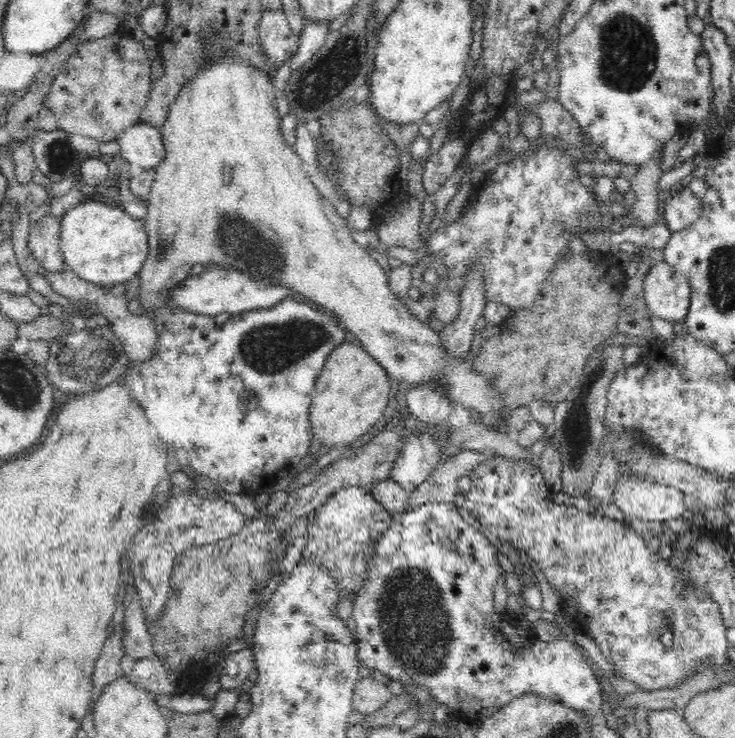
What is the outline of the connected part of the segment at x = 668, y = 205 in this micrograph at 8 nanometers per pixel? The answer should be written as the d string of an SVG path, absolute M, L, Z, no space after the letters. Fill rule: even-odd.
M685 191L672 195L662 205L662 218L670 231L684 230L699 218L703 199Z

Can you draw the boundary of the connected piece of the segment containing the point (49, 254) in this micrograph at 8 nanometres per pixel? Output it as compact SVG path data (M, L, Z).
M48 214L36 220L29 230L28 248L47 272L60 272L65 269L60 250L60 227L61 220Z

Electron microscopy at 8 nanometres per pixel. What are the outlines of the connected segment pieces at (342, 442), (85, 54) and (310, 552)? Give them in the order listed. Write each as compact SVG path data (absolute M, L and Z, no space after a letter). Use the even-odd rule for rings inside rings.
M348 337L328 356L311 392L312 438L324 446L342 448L364 436L382 419L390 396L390 376L361 344Z
M121 27L116 34L82 44L69 56L52 81L43 106L54 113L54 124L69 136L86 136L99 144L117 140L127 128L141 122L153 85L151 64L143 44Z
M358 486L340 488L327 498L325 504L320 506L315 512L316 516L308 524L306 534L310 536L310 540L308 540L308 544L304 548L303 559L308 563L318 563L329 570L331 577L335 580L340 601L344 600L344 598L350 598L352 594L357 595L367 579L369 560L371 559L368 554L370 545L372 545L374 540L379 540L388 528L392 526L392 522L394 522L390 512L386 511L386 507L380 505L380 502L374 501L374 495L370 493L370 488Z

